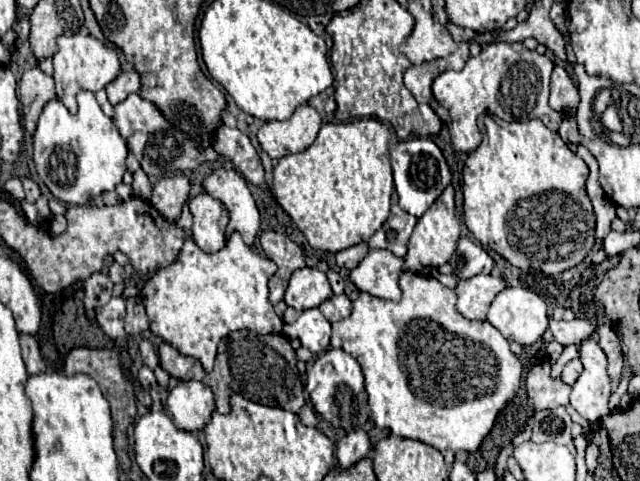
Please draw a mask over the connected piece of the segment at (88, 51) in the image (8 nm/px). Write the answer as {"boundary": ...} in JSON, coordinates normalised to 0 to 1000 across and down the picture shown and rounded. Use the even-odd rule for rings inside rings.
{"boundary":[[[116,69],[116,73],[97,73],[91,81],[91,106],[84,114],[84,168],[88,168],[88,198],[103,218],[109,235],[119,235],[119,198],[122,189],[156,189],[172,168],[178,168],[188,152],[184,114],[181,106],[169,102],[156,85],[150,85],[141,73]]]}

